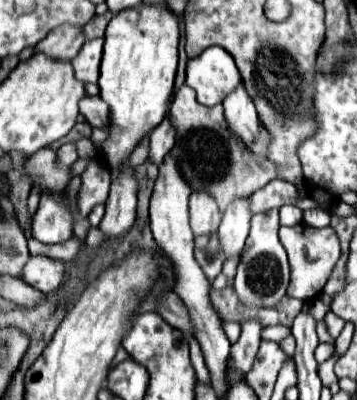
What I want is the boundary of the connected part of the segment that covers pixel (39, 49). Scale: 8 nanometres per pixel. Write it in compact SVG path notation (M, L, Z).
M59 27L35 45L35 53L45 53L49 59L71 61L85 43L81 31L81 27Z

